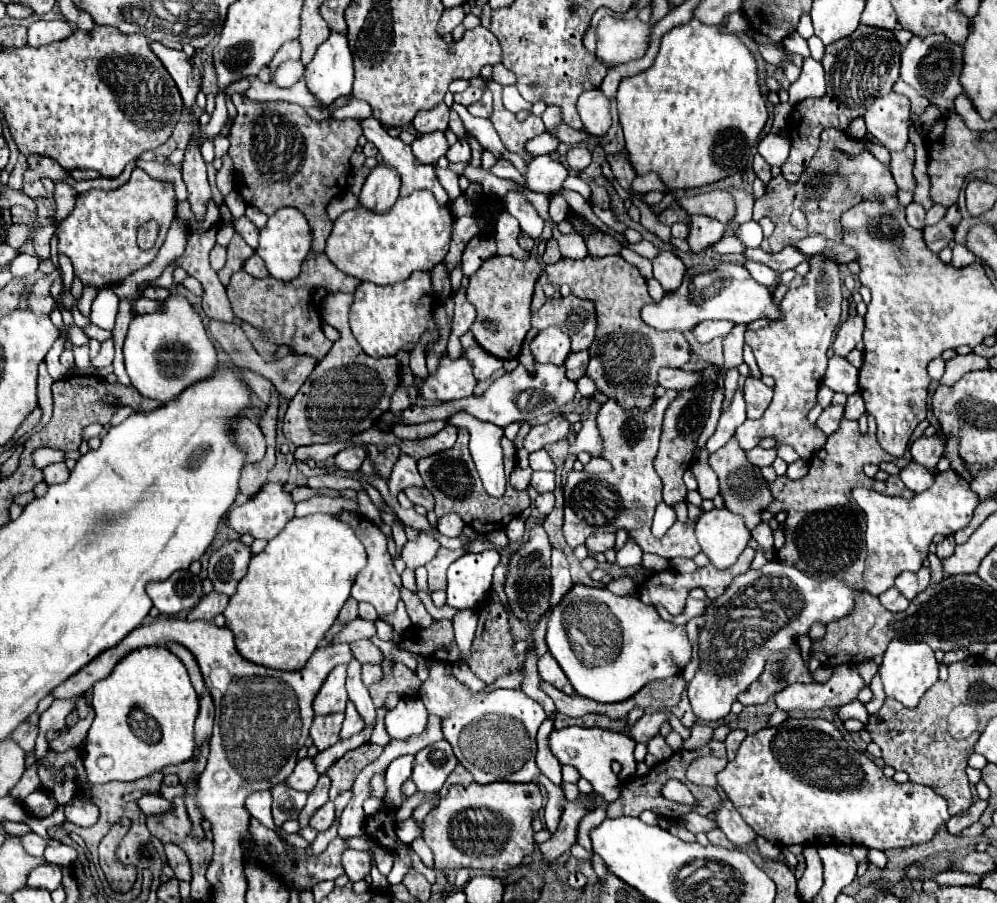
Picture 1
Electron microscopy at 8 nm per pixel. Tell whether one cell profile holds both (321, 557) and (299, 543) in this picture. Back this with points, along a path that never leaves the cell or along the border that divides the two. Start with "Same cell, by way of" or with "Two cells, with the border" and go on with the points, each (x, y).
Same cell, by way of (310, 551)

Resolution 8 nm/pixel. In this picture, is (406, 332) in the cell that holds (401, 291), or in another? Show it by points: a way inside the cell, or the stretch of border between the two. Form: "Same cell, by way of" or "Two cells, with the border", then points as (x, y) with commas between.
Same cell, by way of (395, 309)

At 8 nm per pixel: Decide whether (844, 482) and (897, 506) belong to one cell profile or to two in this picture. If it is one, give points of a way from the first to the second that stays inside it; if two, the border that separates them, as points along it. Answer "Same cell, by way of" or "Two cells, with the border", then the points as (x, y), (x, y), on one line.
Two cells, with the border (866, 522), (864, 512), (859, 509), (851, 495), (855, 487), (869, 488), (888, 496), (902, 496), (902, 498), (907, 499), (912, 499), (915, 493)

